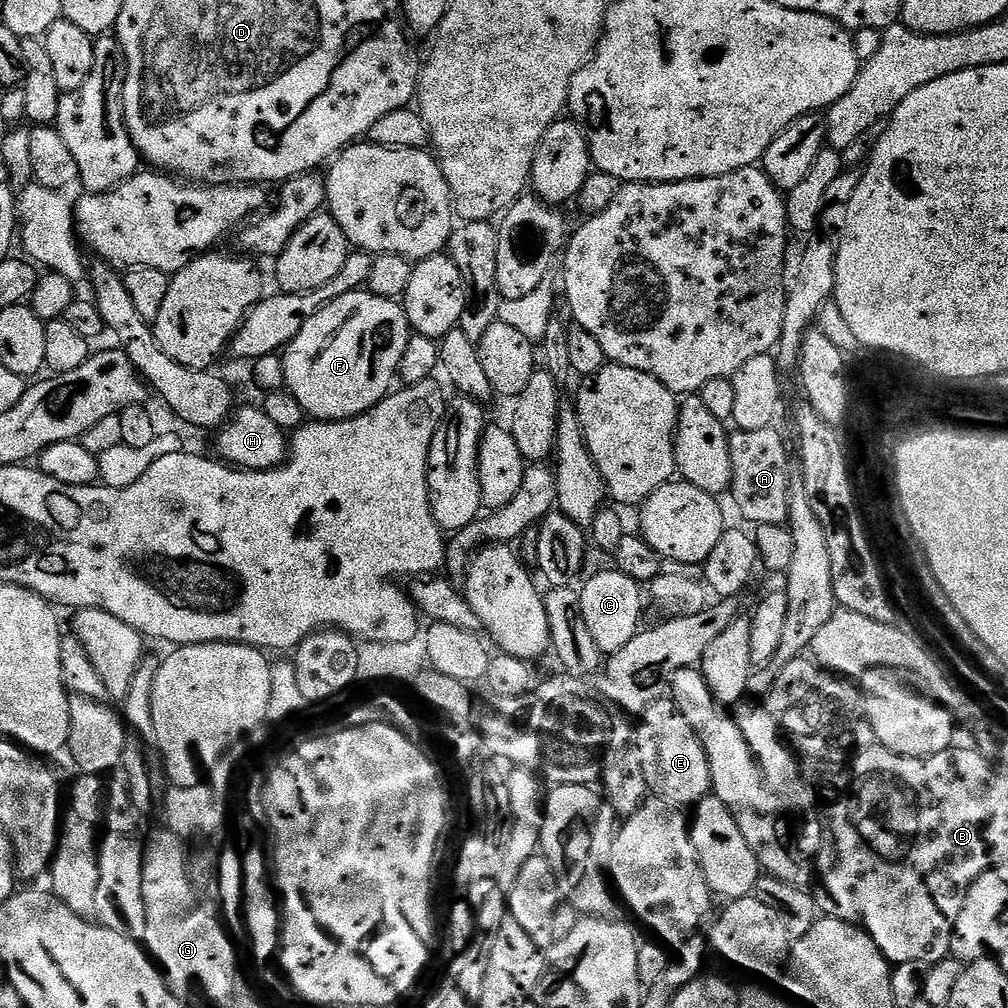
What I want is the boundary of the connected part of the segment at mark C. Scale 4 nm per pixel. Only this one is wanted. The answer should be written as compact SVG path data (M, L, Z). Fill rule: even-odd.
M615 570L596 572L584 588L579 589L582 598L582 618L586 618L586 626L598 642L601 654L611 654L622 650L630 638L634 638L641 631L640 619L644 616L644 596L642 586L634 578Z

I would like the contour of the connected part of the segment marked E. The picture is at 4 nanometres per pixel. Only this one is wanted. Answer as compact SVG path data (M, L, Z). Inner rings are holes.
M671 698L655 700L645 712L639 713L637 723L634 728L634 748L637 748L638 759L642 762L642 774L646 774L649 793L655 799L665 800L668 804L677 806L695 806L698 801L712 792L712 775L710 774L710 762L694 726L682 718L682 710Z

